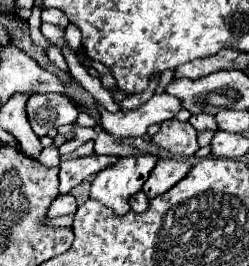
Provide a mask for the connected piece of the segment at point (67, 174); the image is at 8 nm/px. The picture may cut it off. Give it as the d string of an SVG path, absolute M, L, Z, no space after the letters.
M88 156L78 160L68 160L60 164L60 194L68 194L70 188L78 186L84 178L102 172L104 168L116 164L120 160L118 156Z

